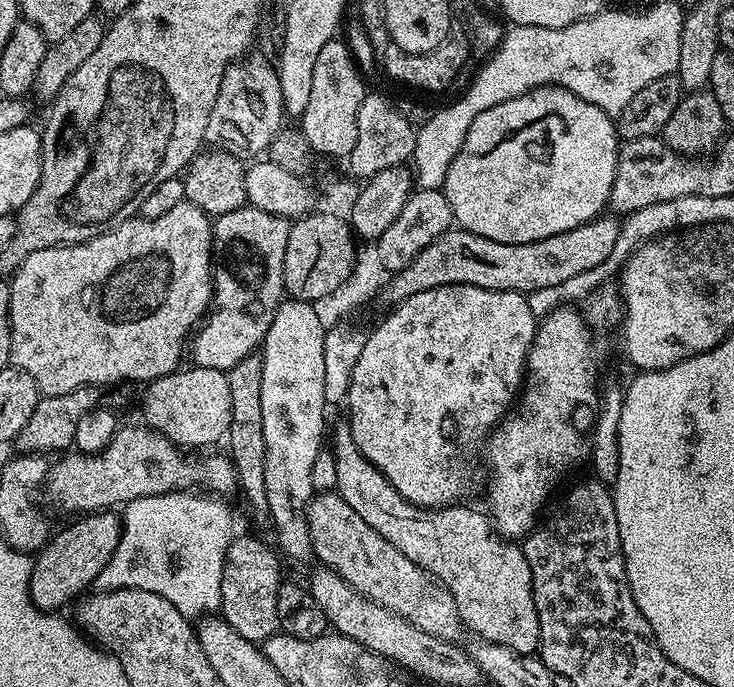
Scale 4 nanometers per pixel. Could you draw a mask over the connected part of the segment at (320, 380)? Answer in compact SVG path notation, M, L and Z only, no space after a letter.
M285 299L280 308L274 314L274 322L270 322L270 330L266 334L262 345L262 434L266 434L266 502L268 503L268 516L272 524L276 527L276 540L280 543L279 551L285 556L288 555L292 560L304 560L307 556L313 555L312 539L310 538L310 526L308 525L308 504L314 495L312 483L310 482L310 473L314 467L314 458L322 450L323 442L326 440L326 424L324 428L324 399L326 393L326 365L323 362L322 354L324 353L324 333L326 324L320 321L320 316L315 312L313 305L306 300Z

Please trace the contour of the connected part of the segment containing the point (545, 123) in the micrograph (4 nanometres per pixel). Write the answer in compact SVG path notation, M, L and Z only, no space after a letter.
M547 84L541 88L532 88L518 98L498 102L498 106L490 106L490 110L482 110L482 114L478 114L478 118L470 122L470 130L466 130L466 142L462 142L462 150L458 150L454 162L450 162L450 170L446 170L446 182L442 190L450 202L453 221L464 231L478 234L482 238L490 238L490 242L510 242L511 244L538 242L542 238L550 238L566 230L574 230L588 220L595 220L609 207L608 199L614 186L614 170L619 153L618 133L613 117L598 106L586 102L584 98L578 98L578 94Z

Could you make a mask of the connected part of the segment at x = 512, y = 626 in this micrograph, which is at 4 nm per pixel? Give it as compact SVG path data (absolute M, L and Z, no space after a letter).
M346 422L331 425L330 451L336 460L334 470L338 473L338 482L335 491L340 497L370 526L370 530L378 530L390 546L402 550L410 562L417 564L433 580L439 580L444 587L452 591L454 602L458 606L461 625L472 631L473 637L487 640L489 644L501 644L512 648L516 652L532 654L540 646L540 623L538 622L538 610L534 606L534 594L532 593L532 575L530 574L530 562L526 562L526 554L519 543L505 538L496 531L489 513L479 512L476 508L463 508L463 503L449 504L447 508L419 508L412 504L378 469L372 465L358 450L358 446L352 437L352 427Z

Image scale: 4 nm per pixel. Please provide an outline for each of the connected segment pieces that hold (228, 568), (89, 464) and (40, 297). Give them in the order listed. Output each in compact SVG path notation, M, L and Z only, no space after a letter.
M237 537L228 546L223 566L221 617L236 633L255 644L275 635L280 628L277 596L282 577L279 555L274 550L273 552L256 538Z
M147 426L140 428L117 427L112 441L101 452L89 454L73 451L59 457L57 464L53 463L48 469L46 481L46 496L53 500L60 508L65 508L72 514L87 514L89 512L103 512L115 509L117 506L129 504L134 498L157 496L167 492L186 492L189 490L203 490L208 494L215 494L220 498L228 498L231 492L238 488L236 471L231 459L227 455L204 456L195 460L187 451L181 450L167 439L161 432L152 431Z
M187 202L174 206L162 218L145 220L133 218L98 234L81 244L59 244L56 248L34 250L21 262L10 277L10 354L12 364L26 370L30 378L46 396L70 394L75 388L87 384L122 384L144 380L151 382L169 375L181 367L180 355L185 355L186 345L194 329L203 321L212 306L212 225L213 221L202 209Z

